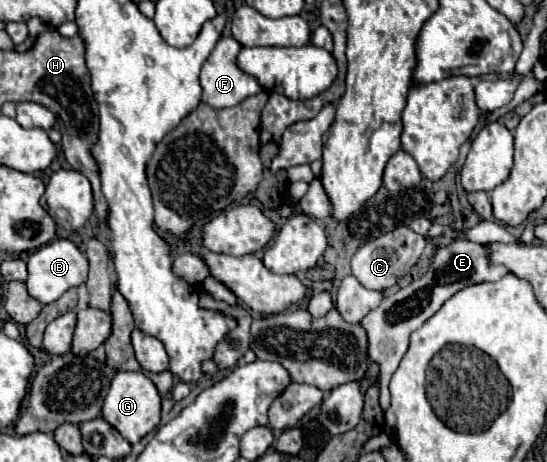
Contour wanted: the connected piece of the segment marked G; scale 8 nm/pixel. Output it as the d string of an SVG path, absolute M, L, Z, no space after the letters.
M116 372L104 400L102 418L108 420L130 444L140 442L160 422L160 394L152 380L142 372Z

